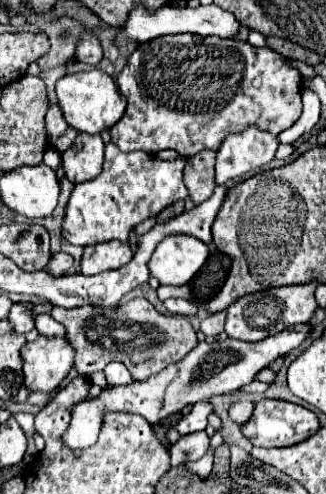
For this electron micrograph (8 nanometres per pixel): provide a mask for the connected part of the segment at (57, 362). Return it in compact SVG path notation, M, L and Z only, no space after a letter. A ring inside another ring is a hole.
M38 336L26 344L22 356L24 386L30 392L54 392L60 382L68 376L74 362L74 348L68 346L66 338L44 338Z

